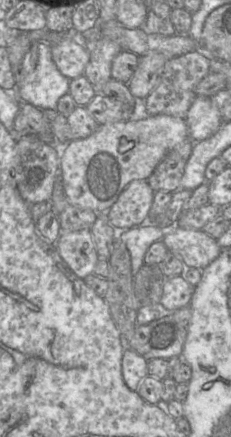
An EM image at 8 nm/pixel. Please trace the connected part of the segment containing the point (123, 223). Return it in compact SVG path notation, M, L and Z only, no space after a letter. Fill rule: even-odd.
M147 180L130 182L106 212L111 225L124 231L147 223L154 193Z

